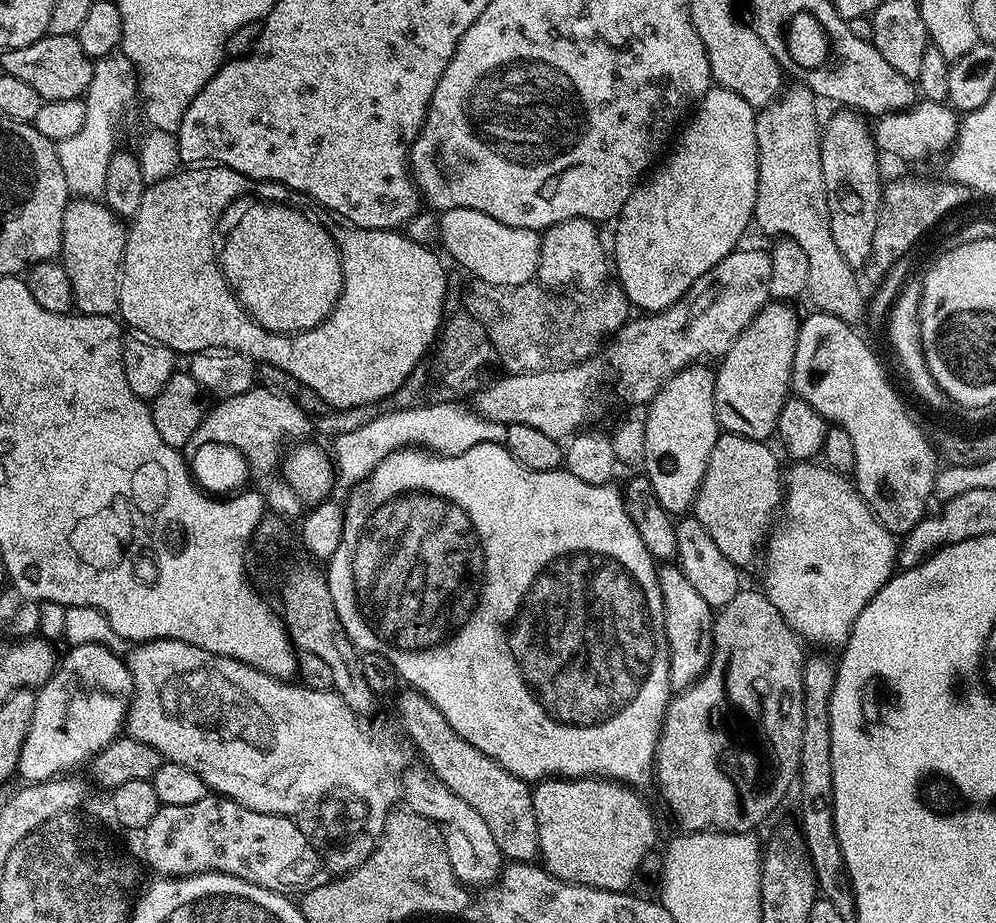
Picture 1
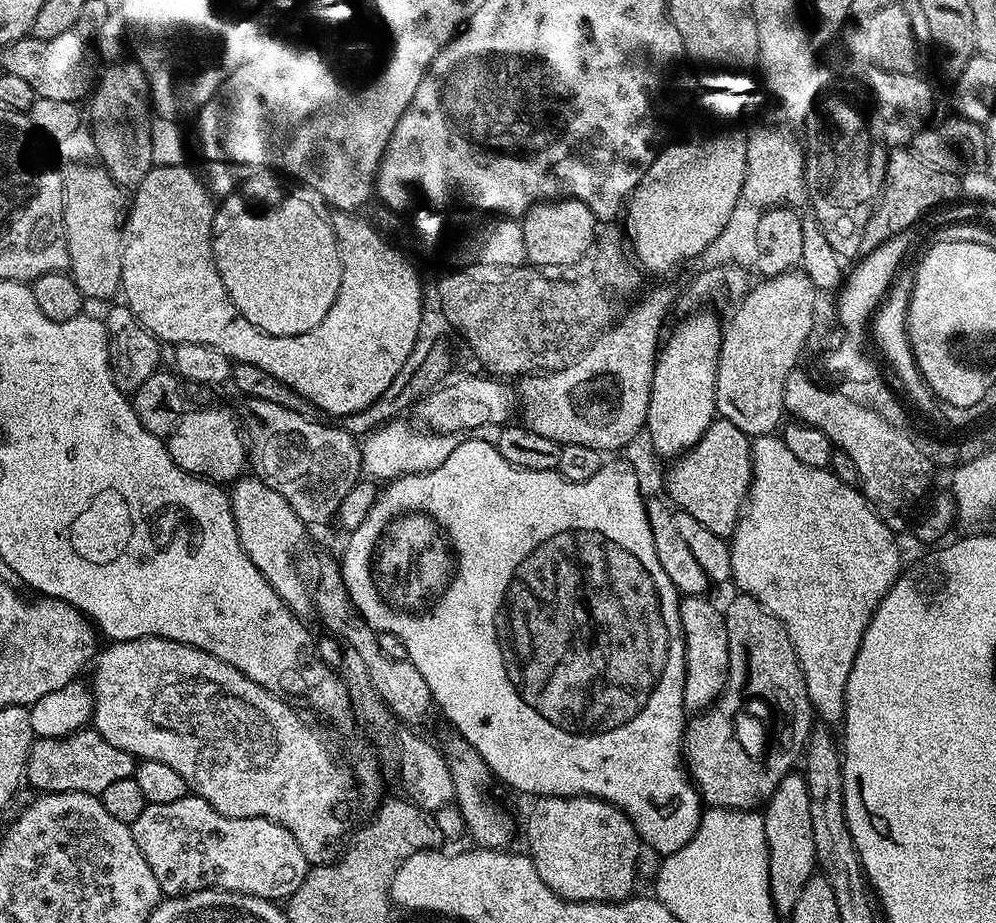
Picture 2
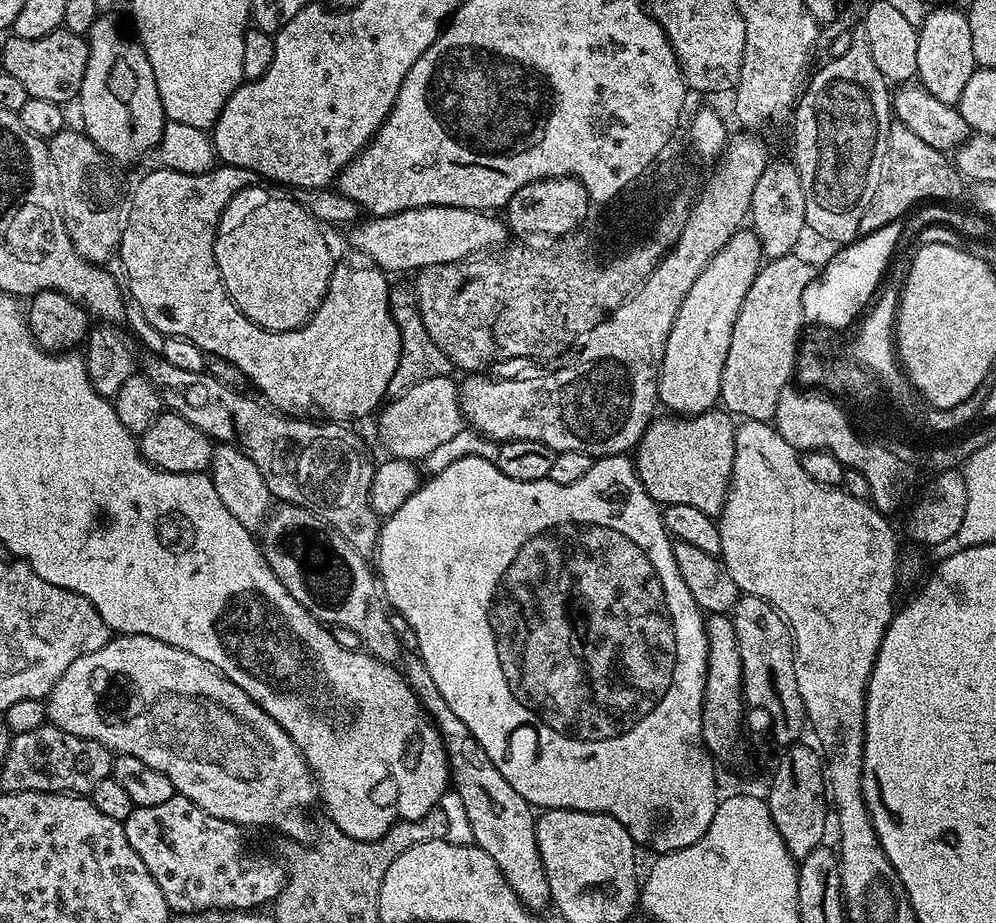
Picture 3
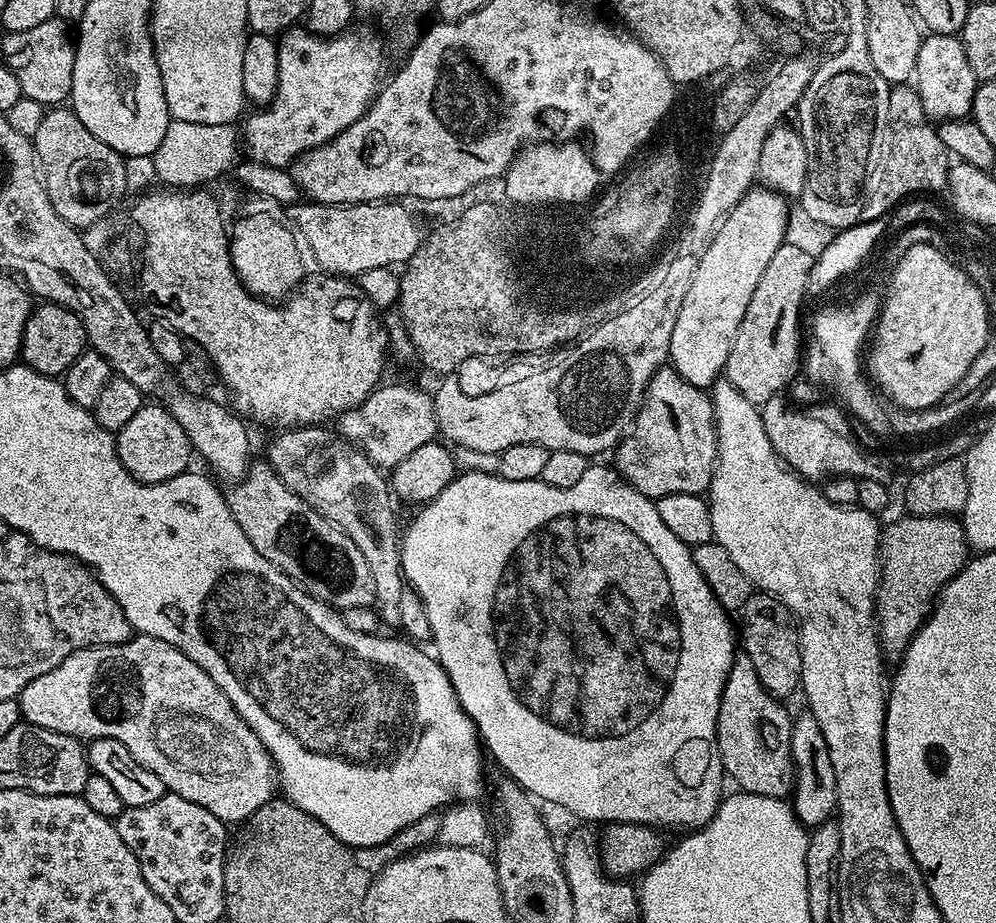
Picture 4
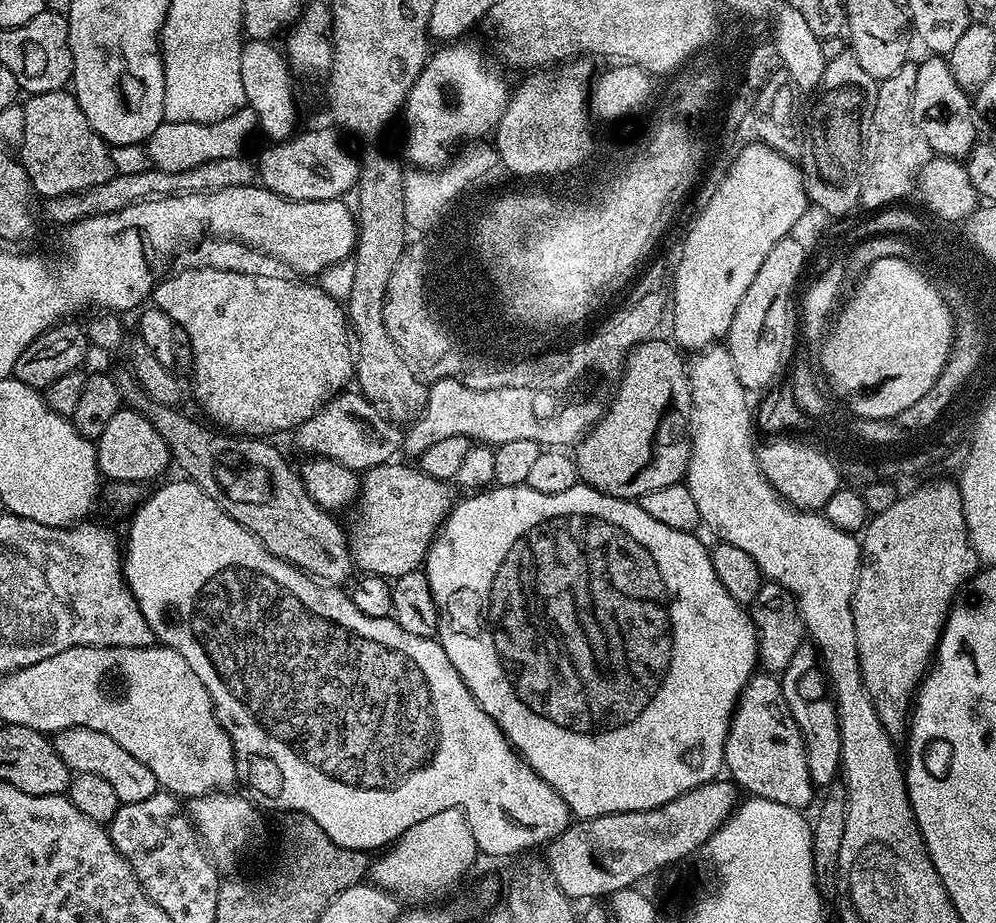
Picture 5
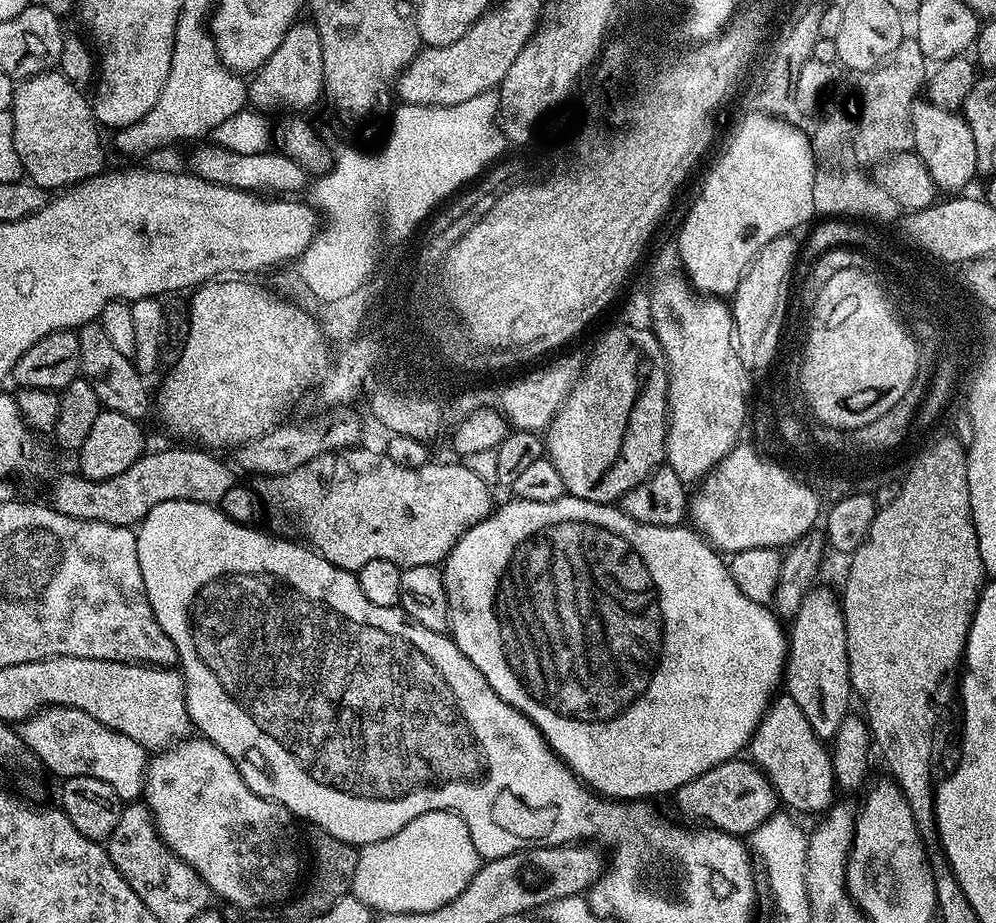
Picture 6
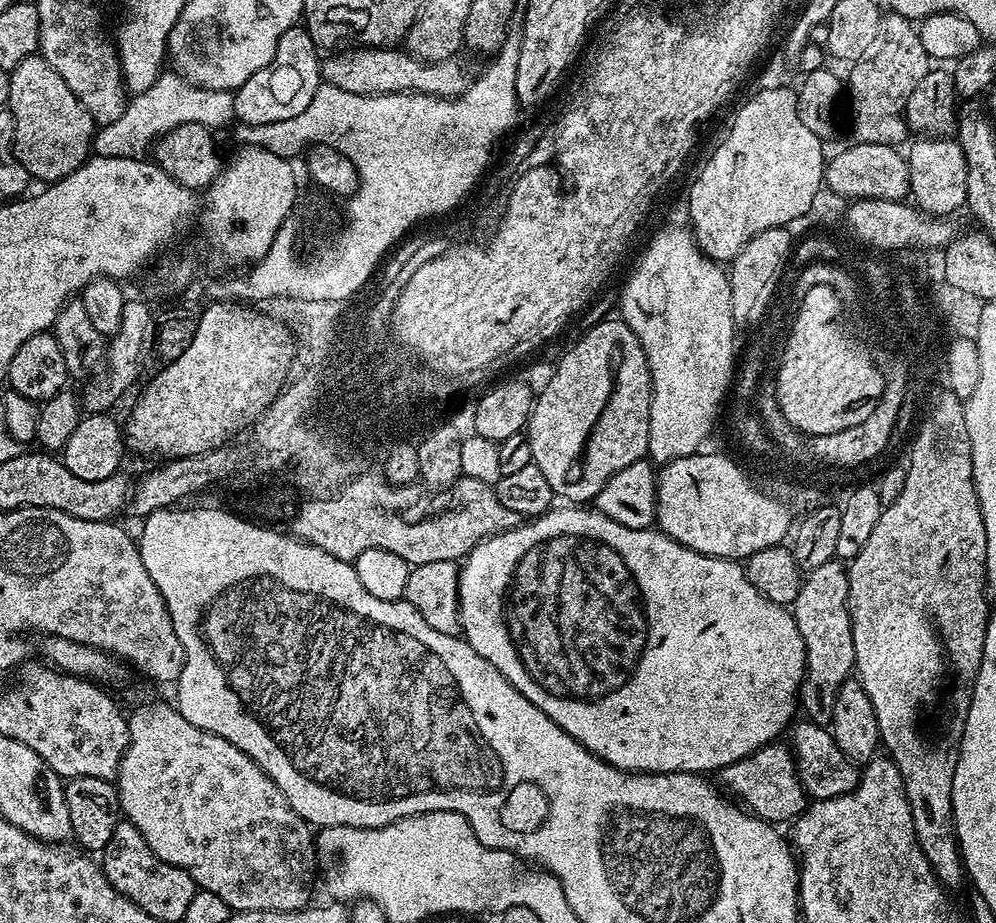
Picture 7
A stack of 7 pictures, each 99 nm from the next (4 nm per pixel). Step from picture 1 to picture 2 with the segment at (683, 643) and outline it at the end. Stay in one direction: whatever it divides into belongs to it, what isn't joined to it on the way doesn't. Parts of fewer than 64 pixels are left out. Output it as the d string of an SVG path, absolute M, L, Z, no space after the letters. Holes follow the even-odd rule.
M707 595L686 596L680 601L680 621L684 635L684 706L689 713L700 714L719 700L728 682L728 639L723 611L708 601Z

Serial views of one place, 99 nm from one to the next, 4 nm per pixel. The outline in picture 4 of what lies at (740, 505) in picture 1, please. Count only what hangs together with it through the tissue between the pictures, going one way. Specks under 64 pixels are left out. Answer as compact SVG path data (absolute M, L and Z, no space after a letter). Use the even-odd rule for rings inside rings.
M663 366L650 378L644 391L644 401L636 411L636 421L627 436L614 449L614 467L621 480L636 488L643 496L659 498L666 494L707 493L716 470L716 415L712 412L712 397L705 389L695 388L676 373L675 368Z

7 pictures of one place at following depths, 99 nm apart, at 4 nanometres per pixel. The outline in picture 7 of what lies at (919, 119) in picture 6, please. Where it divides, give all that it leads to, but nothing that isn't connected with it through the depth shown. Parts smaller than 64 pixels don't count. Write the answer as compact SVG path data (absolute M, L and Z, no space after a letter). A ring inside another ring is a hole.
M916 138L907 145L908 183L915 207L932 216L951 217L951 212L963 209L966 198L966 158L955 138Z

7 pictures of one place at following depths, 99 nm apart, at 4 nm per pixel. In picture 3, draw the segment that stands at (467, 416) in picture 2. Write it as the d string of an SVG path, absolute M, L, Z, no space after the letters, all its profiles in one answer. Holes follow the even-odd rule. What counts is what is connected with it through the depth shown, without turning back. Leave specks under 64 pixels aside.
M439 376L424 379L402 395L387 401L377 415L378 432L386 440L387 452L393 459L423 461L442 445L451 445L463 433L459 387L452 378Z

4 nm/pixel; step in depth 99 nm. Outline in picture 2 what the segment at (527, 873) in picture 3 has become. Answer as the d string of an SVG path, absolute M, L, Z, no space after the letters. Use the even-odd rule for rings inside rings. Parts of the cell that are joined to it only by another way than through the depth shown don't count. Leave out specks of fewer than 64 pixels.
M445 728L439 738L436 738L443 756L450 768L450 776L454 784L454 804L464 819L464 827L467 835L473 836L477 845L485 848L504 850L509 847L508 839L512 836L512 824L508 816L500 808L495 808L488 801L488 795L492 792L494 777L485 760L455 729Z

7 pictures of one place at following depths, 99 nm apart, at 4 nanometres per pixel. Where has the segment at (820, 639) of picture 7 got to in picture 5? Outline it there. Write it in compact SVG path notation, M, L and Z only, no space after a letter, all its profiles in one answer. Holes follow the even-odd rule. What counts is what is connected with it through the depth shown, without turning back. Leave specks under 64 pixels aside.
M808 642L801 644L794 658L790 658L790 662L784 667L779 681L782 694L786 698L786 706L790 706L790 714L794 722L798 722L798 730L804 739L806 766L810 766L813 785L827 786L837 779L840 772L842 738L836 702L830 695L828 677L817 649Z

